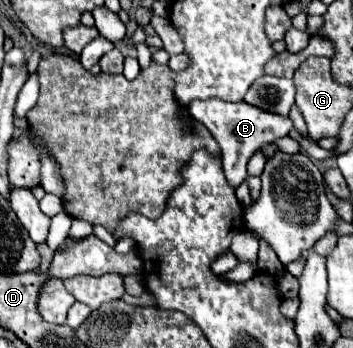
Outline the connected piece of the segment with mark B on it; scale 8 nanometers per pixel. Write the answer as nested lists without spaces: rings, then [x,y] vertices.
[[[215,97],[193,99],[187,105],[187,109],[189,109],[189,115],[197,123],[205,125],[207,131],[213,135],[213,139],[219,143],[221,155],[223,155],[223,169],[225,169],[225,175],[233,187],[239,187],[245,181],[247,161],[255,151],[259,151],[267,143],[273,143],[275,139],[289,135],[289,131],[293,129],[293,123],[289,117],[279,117],[275,113],[261,111],[261,109],[257,109],[245,101],[229,103],[229,101],[221,101]]]

